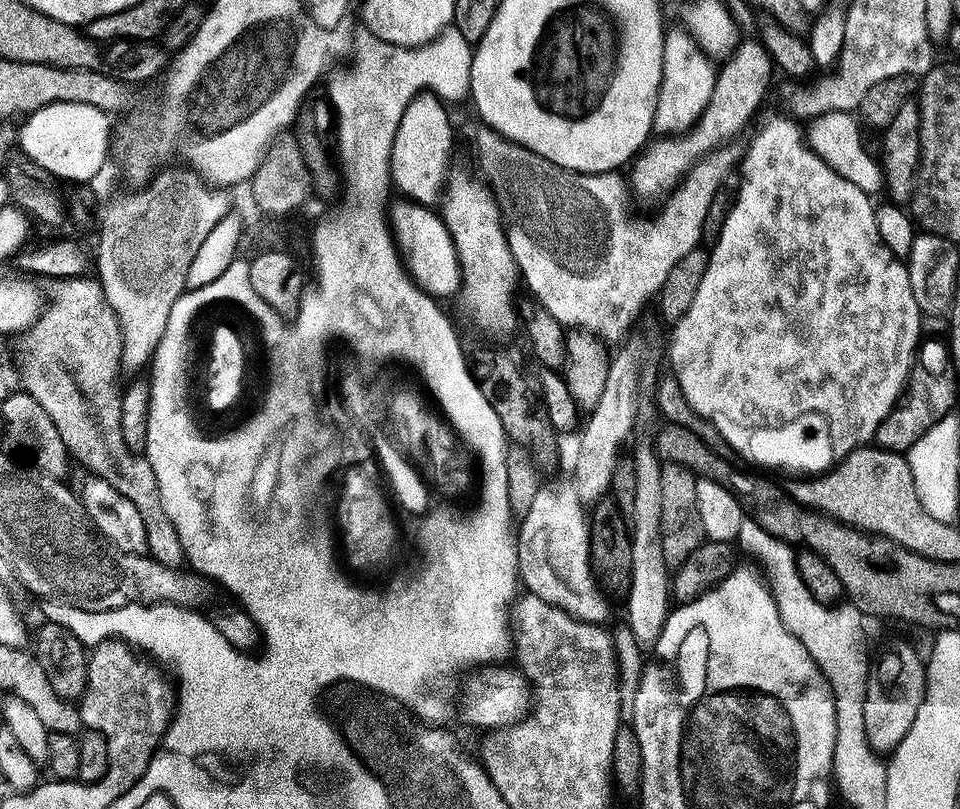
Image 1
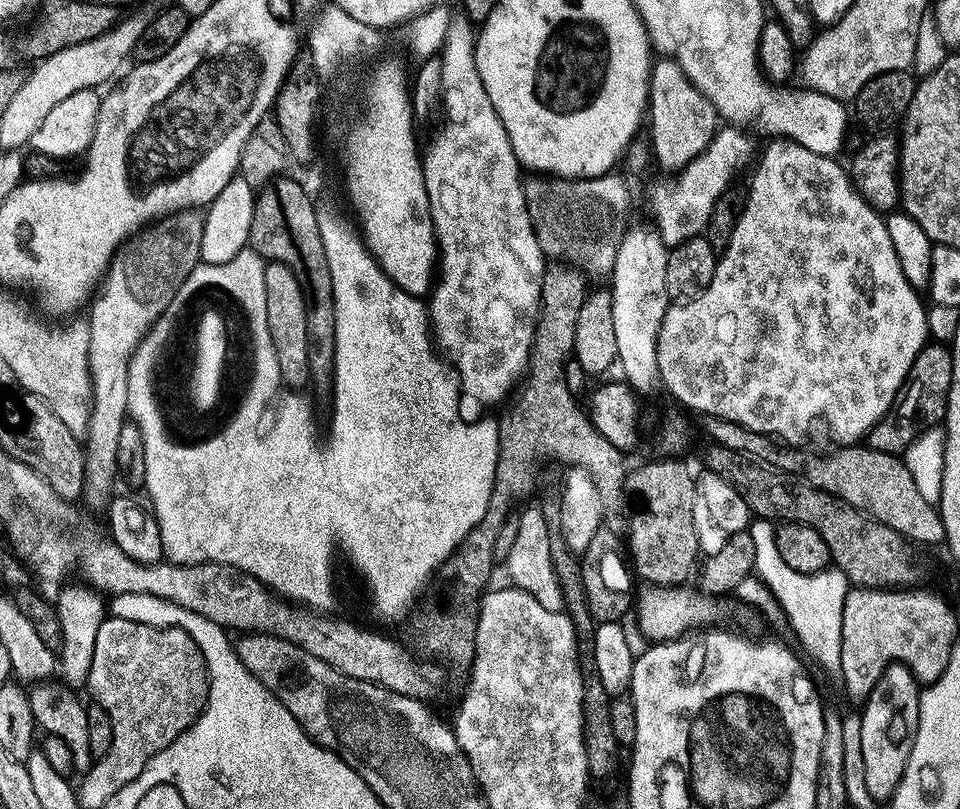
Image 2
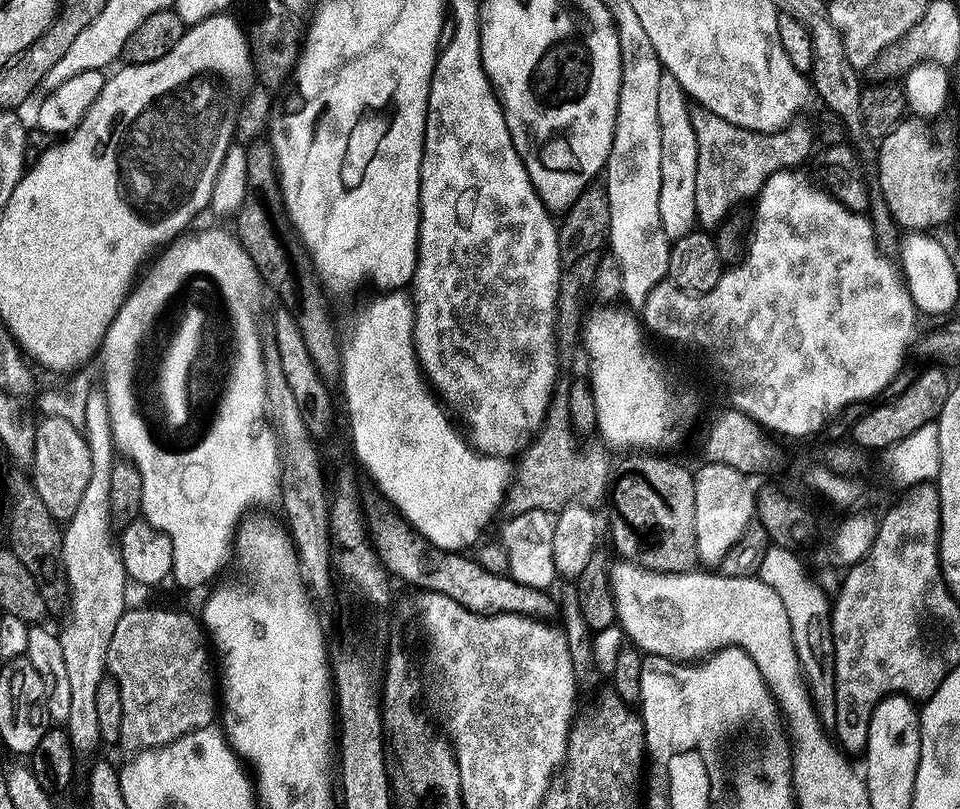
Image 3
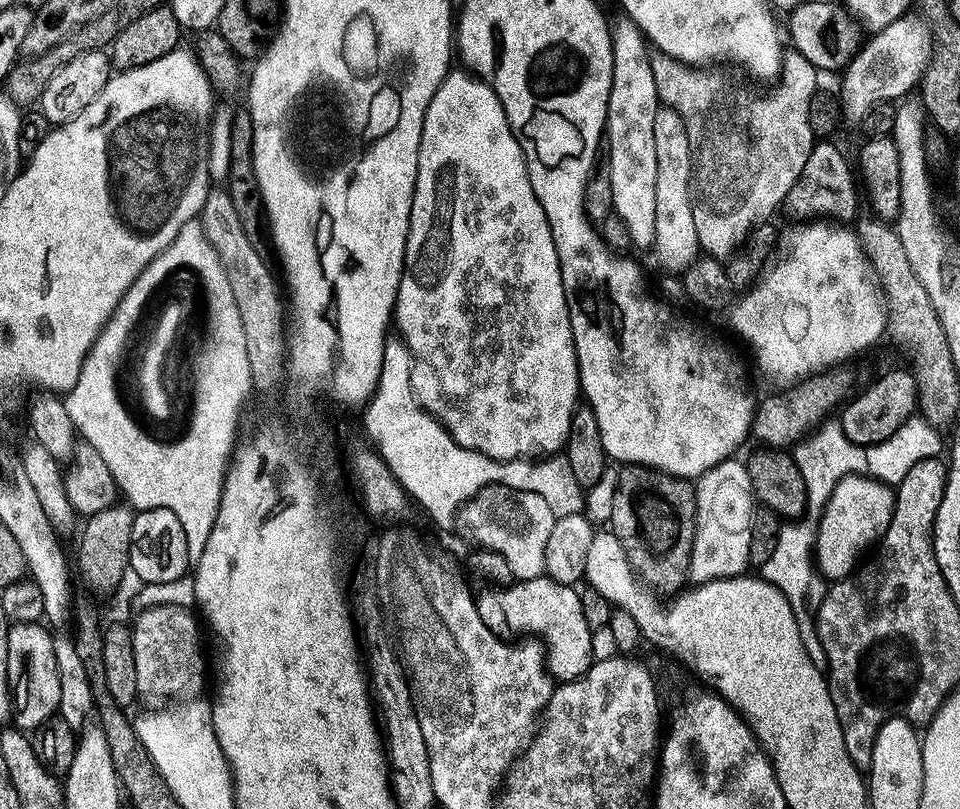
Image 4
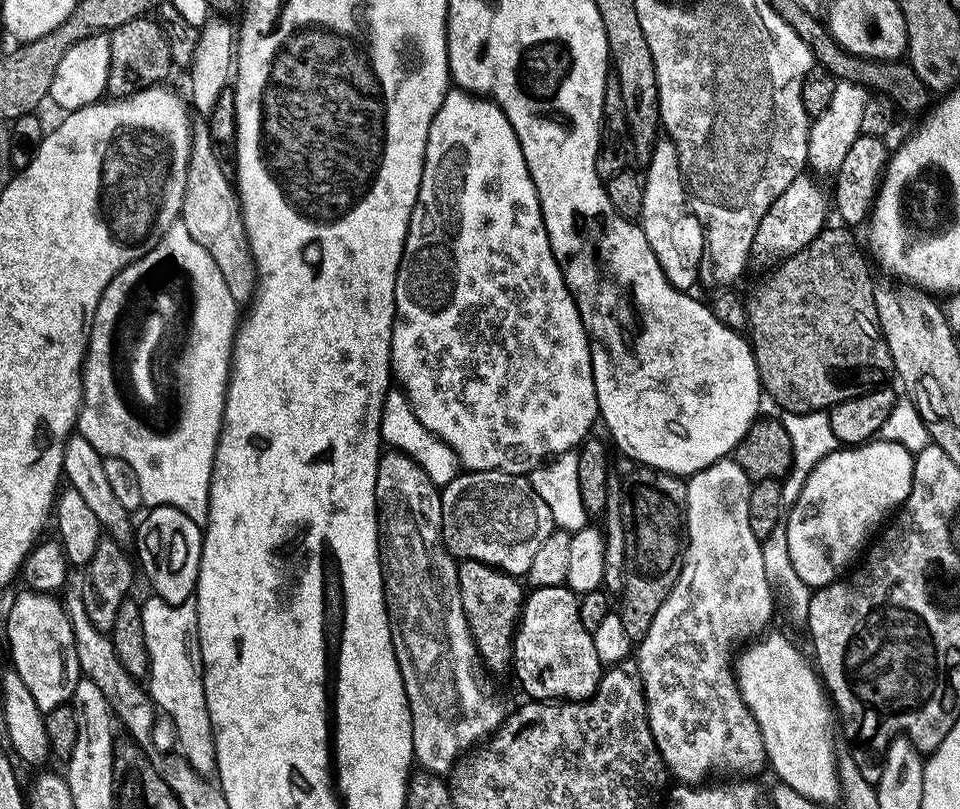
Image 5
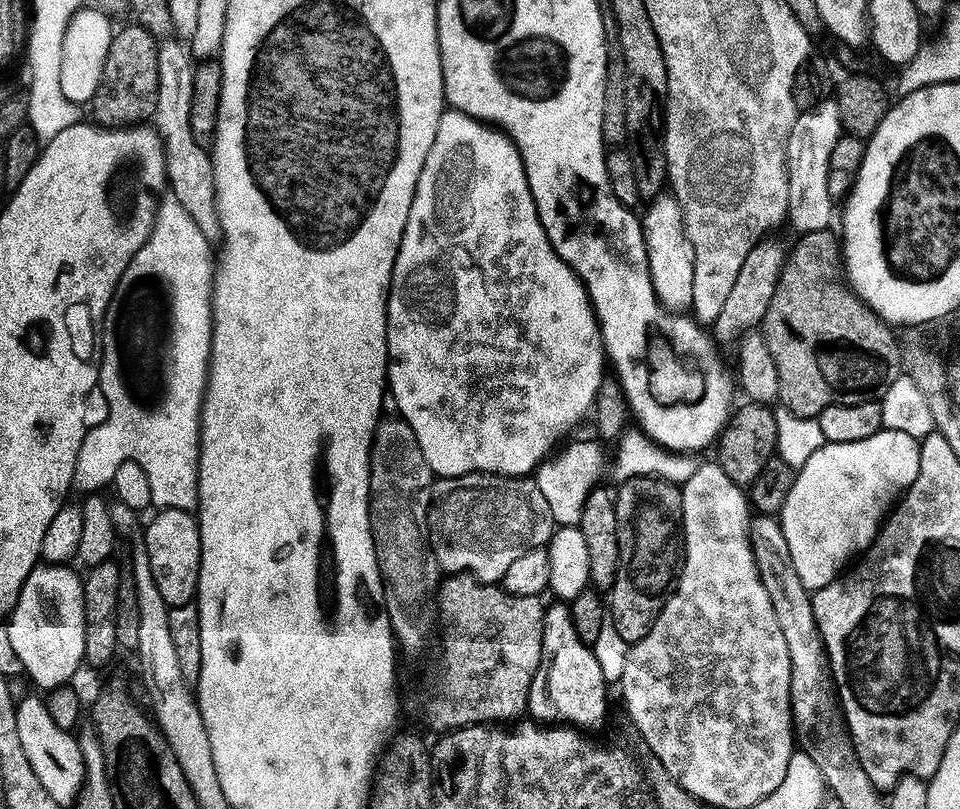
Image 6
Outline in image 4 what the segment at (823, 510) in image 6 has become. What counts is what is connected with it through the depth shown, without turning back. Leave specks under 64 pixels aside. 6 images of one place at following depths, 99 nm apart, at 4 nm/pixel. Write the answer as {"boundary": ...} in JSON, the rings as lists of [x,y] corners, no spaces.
{"boundary":[[[868,474],[842,477],[825,502],[821,515],[820,531],[814,551],[816,566],[828,582],[835,582],[855,572],[860,551],[875,541],[888,527],[888,520],[895,509],[893,489]]]}

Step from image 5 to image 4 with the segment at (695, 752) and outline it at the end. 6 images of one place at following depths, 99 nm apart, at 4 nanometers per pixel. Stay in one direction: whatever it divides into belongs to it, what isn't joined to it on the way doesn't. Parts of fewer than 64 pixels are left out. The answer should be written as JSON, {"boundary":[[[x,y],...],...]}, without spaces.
{"boundary":[[[729,458],[715,464],[695,481],[696,537],[688,567],[688,580],[693,585],[728,580],[731,576],[743,576],[749,571],[754,493],[747,463],[736,459]]]}

